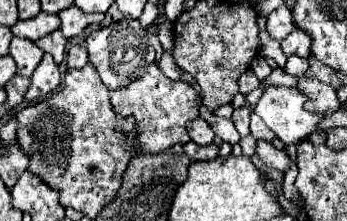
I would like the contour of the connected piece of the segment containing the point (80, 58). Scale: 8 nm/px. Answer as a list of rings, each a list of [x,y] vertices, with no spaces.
[[[72,45],[68,51],[68,67],[82,69],[86,63],[88,63],[88,53],[84,51],[84,45]]]

